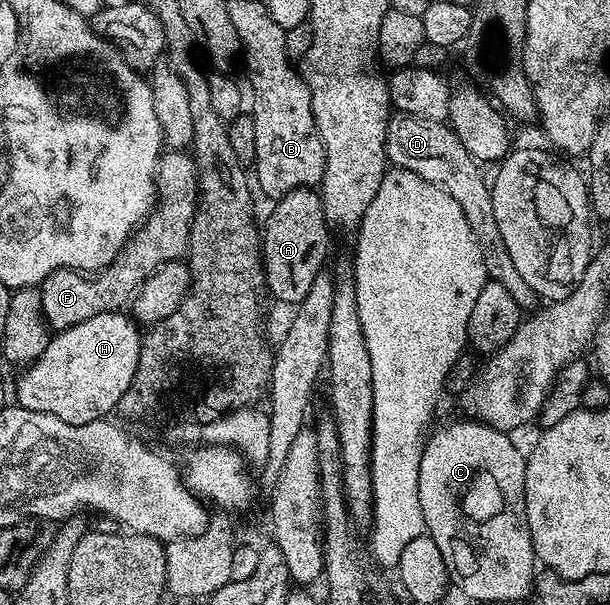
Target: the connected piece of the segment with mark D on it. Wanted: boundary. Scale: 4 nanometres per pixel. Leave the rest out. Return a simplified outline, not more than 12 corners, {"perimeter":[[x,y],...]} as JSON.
{"perimeter":[[396,115],[384,146],[462,207],[488,280],[521,311],[536,292],[498,235],[489,182],[442,121]]}

